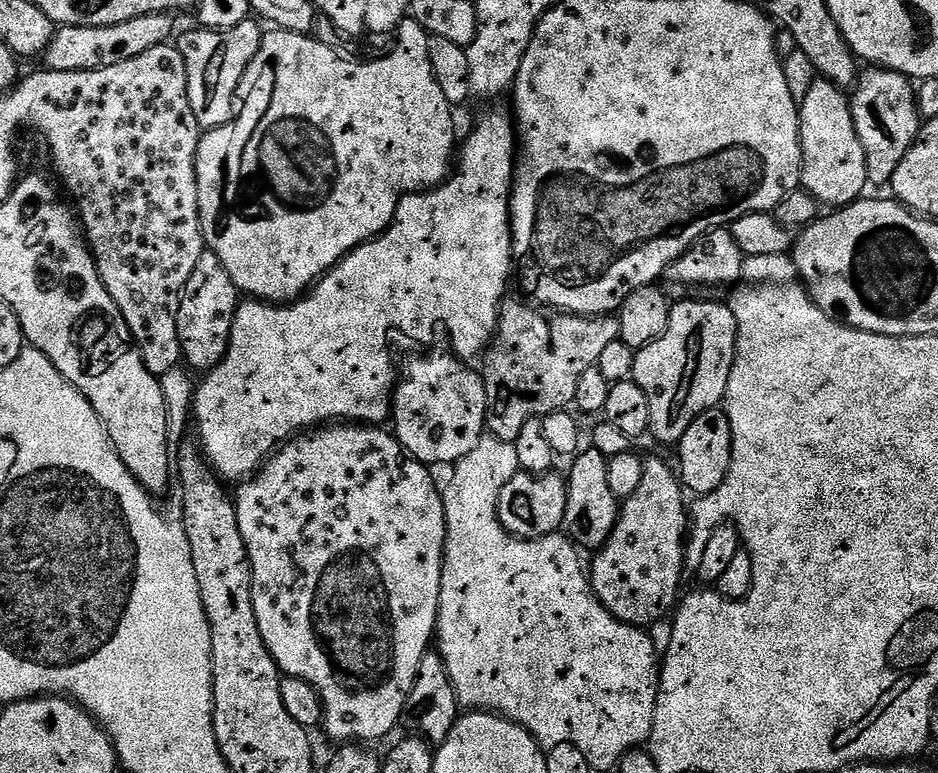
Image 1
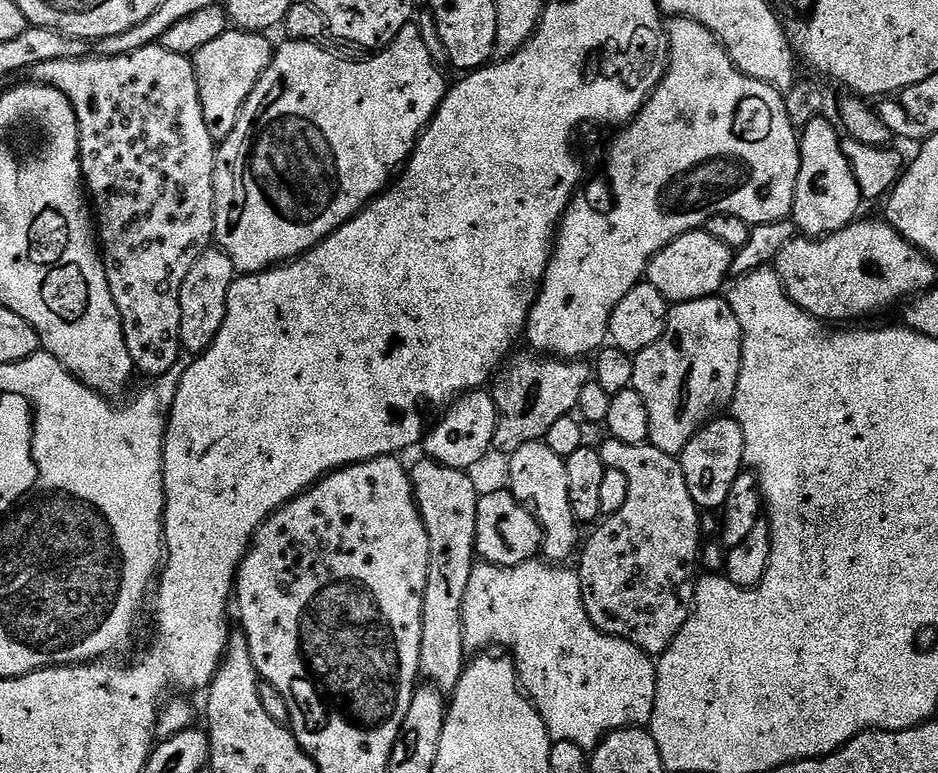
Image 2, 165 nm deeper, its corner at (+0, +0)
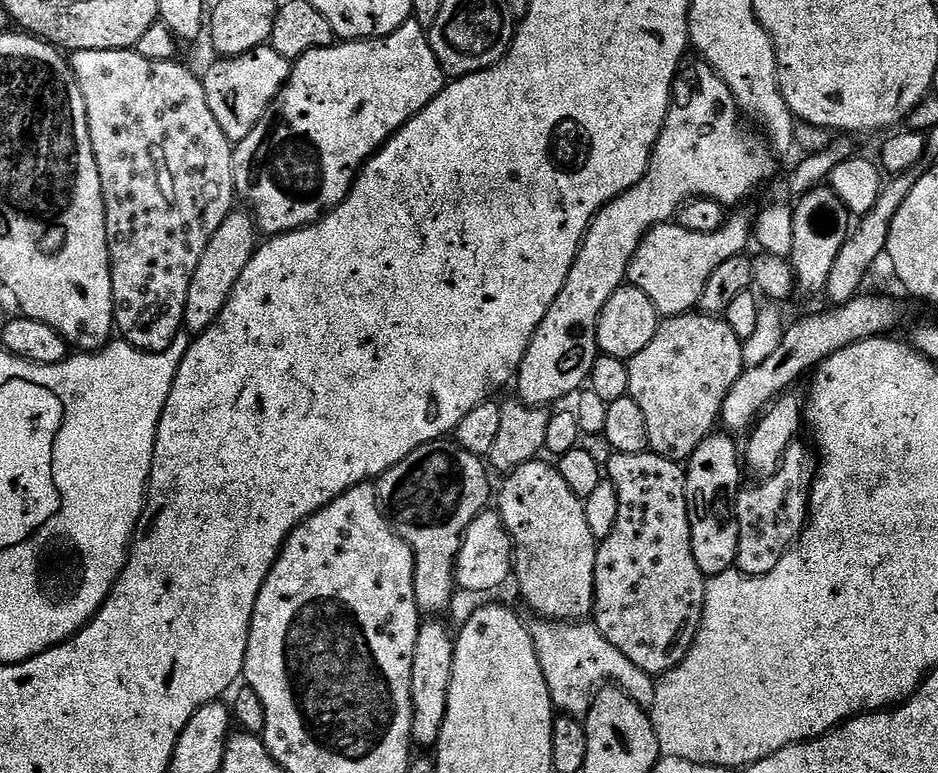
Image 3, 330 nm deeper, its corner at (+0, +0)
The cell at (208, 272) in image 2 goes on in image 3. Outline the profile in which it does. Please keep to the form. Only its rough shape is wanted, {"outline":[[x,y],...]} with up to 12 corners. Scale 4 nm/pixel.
{"outline":[[234,210],[194,270],[183,327],[204,332],[222,314],[258,229]]}

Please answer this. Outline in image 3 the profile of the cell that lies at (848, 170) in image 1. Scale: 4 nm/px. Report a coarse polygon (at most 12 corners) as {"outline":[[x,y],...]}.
{"outline":[[827,186],[792,208],[795,287],[828,287],[850,231],[846,205]]}

